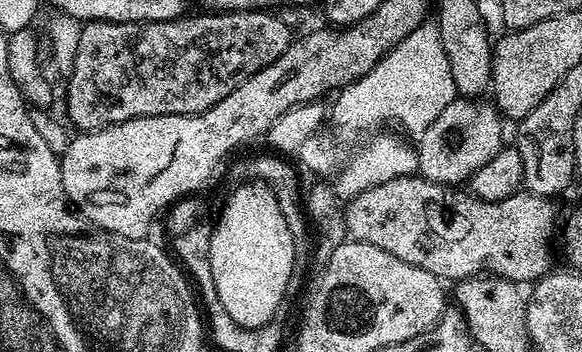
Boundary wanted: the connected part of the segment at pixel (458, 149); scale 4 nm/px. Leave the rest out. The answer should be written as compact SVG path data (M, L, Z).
M456 98L440 110L436 122L424 130L416 144L418 172L427 180L447 186L458 186L469 181L470 176L484 162L492 162L504 146L502 140L503 117L493 103L482 98Z

